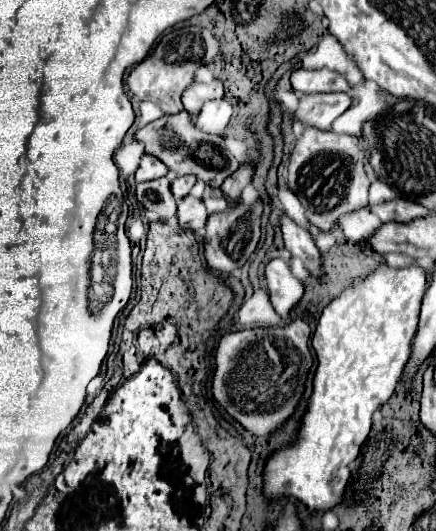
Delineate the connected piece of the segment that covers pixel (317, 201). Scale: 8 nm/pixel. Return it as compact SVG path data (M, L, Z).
M306 128L296 140L288 164L288 186L302 202L310 224L318 230L332 230L342 216L368 206L370 180L364 172L362 152L356 146L358 142L360 140L354 136L314 128Z

